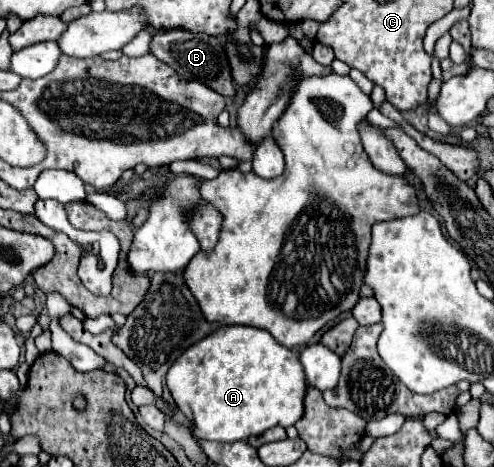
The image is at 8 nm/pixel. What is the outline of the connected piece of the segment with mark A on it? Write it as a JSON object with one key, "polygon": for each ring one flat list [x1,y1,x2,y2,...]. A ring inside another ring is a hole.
{"polygon":[[220,326,170,366,166,386,176,406,192,420,194,434,206,440,246,440,276,424,294,426,304,414,306,378,302,364,294,350,274,342,262,328]]}

